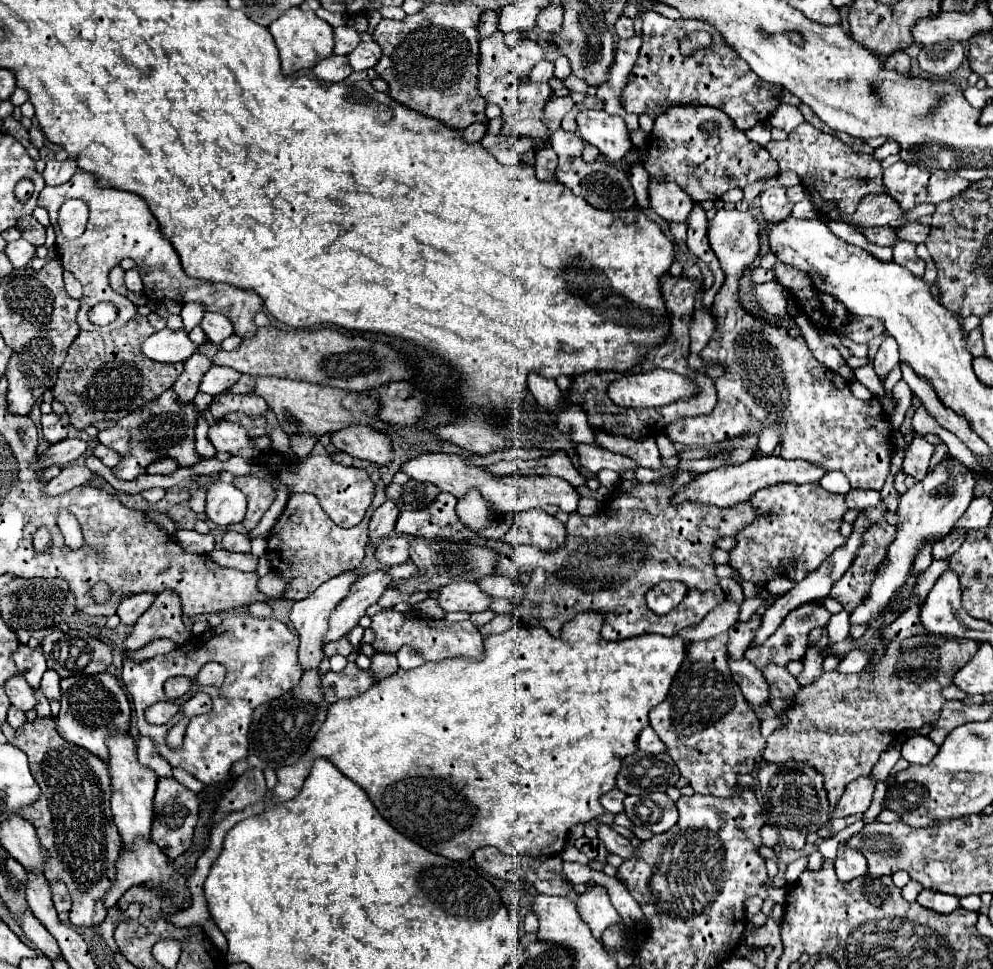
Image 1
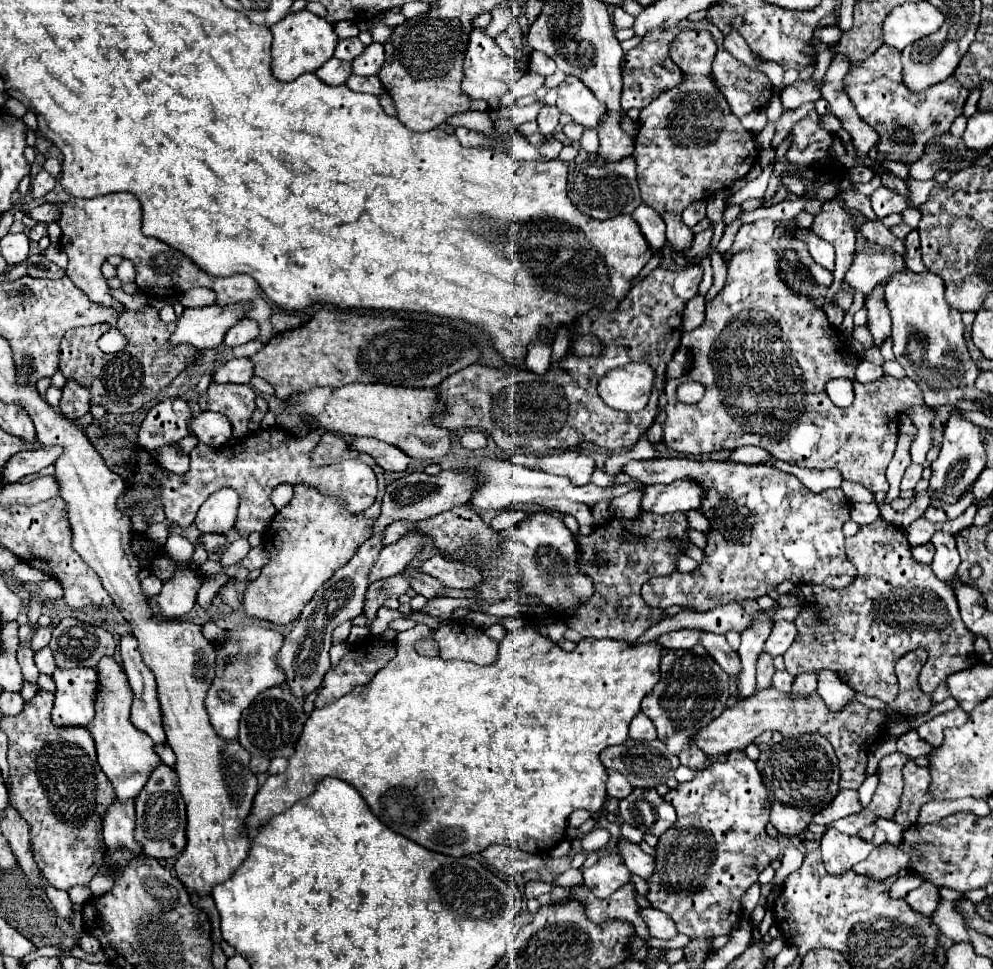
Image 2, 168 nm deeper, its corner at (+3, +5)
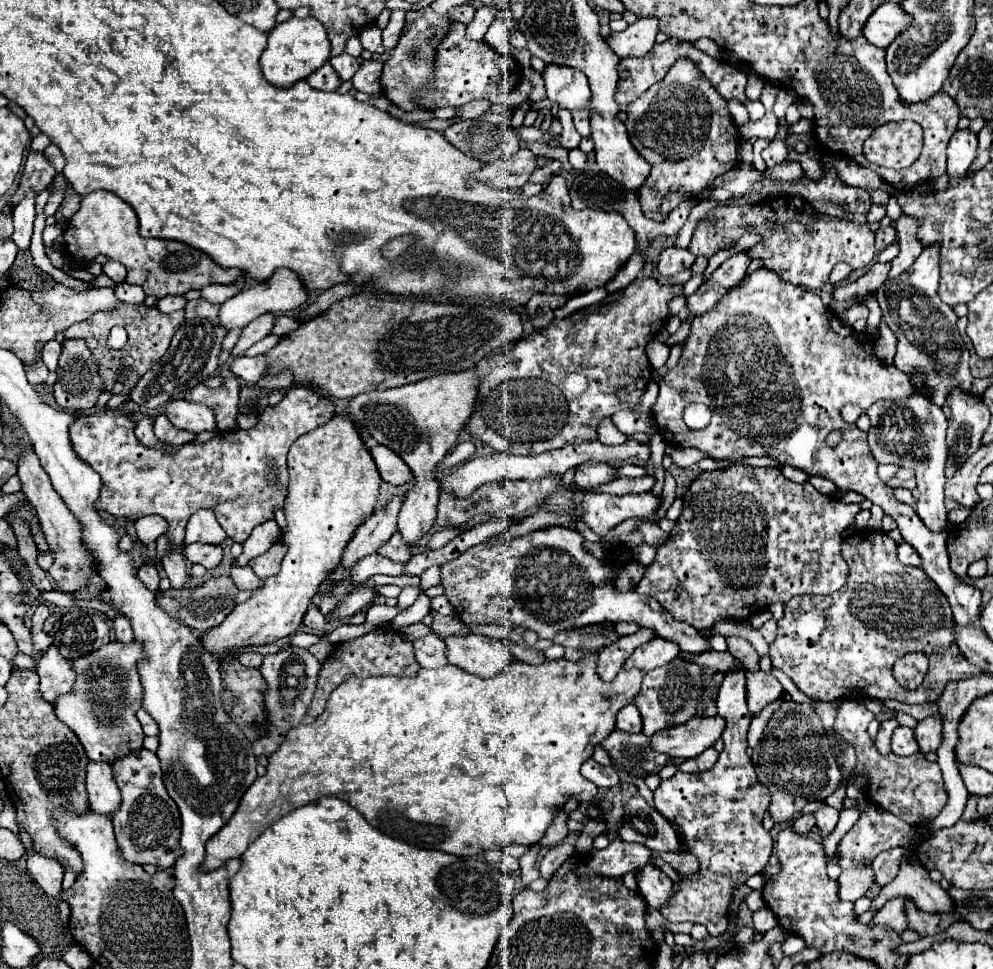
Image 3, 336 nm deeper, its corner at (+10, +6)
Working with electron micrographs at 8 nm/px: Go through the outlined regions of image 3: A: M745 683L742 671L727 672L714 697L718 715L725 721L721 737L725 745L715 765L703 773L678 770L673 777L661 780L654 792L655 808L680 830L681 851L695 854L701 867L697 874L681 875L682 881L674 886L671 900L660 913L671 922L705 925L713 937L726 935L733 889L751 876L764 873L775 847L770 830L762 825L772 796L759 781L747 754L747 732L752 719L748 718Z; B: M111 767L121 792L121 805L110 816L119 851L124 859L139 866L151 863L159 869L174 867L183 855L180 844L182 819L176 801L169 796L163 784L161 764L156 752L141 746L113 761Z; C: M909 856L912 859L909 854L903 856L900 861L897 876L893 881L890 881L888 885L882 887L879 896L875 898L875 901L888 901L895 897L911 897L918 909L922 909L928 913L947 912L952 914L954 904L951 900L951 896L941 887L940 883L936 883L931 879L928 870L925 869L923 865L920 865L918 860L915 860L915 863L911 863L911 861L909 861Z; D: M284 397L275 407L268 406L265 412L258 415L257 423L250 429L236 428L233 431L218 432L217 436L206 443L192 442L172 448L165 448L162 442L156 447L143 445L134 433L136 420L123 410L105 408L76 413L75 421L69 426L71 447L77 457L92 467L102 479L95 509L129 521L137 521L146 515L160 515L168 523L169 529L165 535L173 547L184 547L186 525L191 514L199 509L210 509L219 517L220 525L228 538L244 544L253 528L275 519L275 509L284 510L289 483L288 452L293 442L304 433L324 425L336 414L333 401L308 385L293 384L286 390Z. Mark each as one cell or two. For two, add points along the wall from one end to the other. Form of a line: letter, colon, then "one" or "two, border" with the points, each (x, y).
A: one
B: one
C: one
D: one

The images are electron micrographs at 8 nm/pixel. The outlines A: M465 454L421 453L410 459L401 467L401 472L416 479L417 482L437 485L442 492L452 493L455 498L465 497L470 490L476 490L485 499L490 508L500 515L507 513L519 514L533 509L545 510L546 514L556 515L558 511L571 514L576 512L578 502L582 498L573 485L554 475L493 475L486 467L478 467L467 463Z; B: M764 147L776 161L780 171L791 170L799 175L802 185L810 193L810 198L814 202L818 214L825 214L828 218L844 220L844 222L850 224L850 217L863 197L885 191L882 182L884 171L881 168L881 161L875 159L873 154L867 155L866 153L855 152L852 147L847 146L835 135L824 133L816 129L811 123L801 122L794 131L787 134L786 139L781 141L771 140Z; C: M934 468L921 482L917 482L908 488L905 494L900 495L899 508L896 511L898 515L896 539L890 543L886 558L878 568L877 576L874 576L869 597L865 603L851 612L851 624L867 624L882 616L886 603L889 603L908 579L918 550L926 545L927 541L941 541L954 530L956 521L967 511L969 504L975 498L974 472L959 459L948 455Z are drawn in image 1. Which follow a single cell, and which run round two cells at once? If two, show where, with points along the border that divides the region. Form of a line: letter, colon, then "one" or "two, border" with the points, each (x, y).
A: one
B: one
C: one

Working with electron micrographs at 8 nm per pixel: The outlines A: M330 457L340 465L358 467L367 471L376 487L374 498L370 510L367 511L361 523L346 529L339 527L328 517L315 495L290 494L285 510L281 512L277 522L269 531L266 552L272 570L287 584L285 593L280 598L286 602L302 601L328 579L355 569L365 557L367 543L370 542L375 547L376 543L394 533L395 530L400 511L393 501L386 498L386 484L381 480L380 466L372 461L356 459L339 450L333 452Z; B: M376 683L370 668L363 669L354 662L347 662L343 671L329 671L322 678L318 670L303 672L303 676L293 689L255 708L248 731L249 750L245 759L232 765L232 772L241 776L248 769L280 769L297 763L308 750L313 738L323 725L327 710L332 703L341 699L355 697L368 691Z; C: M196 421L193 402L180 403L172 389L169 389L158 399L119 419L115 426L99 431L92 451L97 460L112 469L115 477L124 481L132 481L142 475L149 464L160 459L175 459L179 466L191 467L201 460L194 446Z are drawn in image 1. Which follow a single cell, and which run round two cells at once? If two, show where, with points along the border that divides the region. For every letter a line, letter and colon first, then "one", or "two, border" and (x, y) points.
A: two, border (386, 498), (370, 516), (367, 528), (370, 541)
B: two, border (321, 678), (320, 685), (323, 700), (328, 706)
C: two, border (97, 442), (99, 441), (109, 446), (121, 455), (121, 459), (112, 469)

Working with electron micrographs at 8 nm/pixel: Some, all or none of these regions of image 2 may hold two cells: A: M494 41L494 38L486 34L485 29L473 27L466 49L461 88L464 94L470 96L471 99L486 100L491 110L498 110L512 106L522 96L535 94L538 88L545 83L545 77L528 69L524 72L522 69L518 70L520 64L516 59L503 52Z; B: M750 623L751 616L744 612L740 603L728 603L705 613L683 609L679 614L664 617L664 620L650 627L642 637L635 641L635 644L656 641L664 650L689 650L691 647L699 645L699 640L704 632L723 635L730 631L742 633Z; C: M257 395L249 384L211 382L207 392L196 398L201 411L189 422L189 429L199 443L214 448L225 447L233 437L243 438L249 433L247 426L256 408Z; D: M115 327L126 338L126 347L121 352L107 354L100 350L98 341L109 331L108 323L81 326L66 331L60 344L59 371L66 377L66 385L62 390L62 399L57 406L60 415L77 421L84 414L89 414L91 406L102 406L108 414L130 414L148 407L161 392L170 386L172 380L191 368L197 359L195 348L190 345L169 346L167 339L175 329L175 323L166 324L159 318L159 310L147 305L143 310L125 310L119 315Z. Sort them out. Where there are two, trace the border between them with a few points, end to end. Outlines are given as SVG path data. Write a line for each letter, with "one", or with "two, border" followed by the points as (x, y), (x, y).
A: two, border (523, 72), (501, 98), (500, 104), (502, 106)
B: two, border (703, 632), (699, 628), (681, 627), (662, 633), (656, 640)
C: two, border (201, 411), (217, 411), (225, 415), (231, 424), (233, 436)
D: two, border (68, 381), (77, 381), (87, 391), (88, 402), (91, 405)

